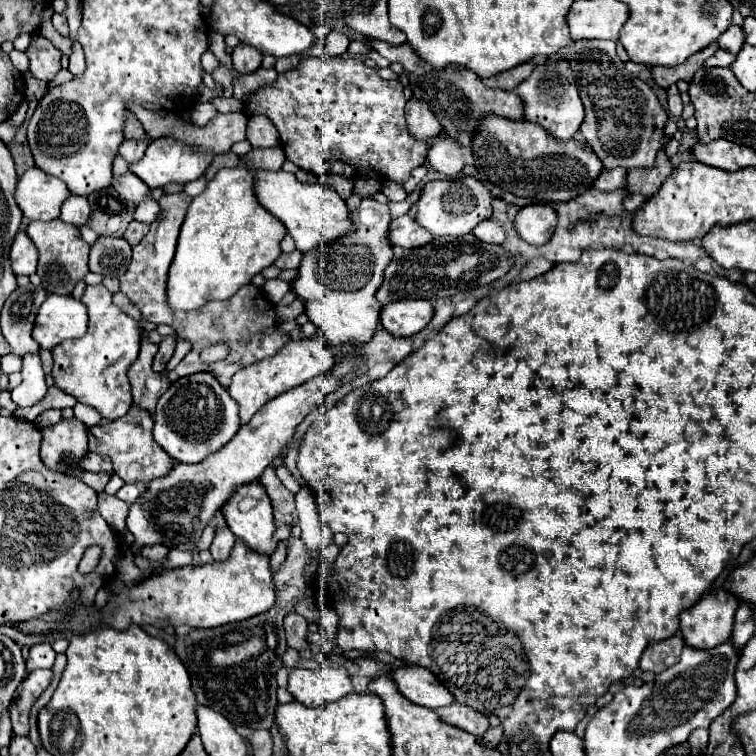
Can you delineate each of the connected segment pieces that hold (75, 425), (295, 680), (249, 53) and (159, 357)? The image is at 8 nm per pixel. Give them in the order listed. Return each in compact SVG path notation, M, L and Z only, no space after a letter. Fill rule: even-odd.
M77 418L61 420L53 426L41 428L41 460L49 470L67 472L69 468L81 470L79 462L89 454L87 426Z
M293 668L289 674L287 690L297 702L305 706L325 706L353 692L353 686L345 668Z
M239 44L233 50L231 58L233 58L233 66L239 74L251 74L251 72L259 70L261 60L263 60L263 56L259 52L255 52L255 48L245 46L245 44Z
M165 336L163 340L161 340L161 344L159 344L159 352L155 354L155 358L153 358L153 370L155 372L161 372L163 368L165 368L165 364L171 360L171 356L173 356L173 352L175 352L175 338L173 336Z

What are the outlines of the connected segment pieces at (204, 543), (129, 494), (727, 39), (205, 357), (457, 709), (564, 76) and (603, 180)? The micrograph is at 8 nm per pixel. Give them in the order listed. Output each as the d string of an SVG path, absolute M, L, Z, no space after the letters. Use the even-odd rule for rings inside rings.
M207 526L203 530L202 536L201 536L199 542L197 542L197 546L195 546L195 550L192 551L193 554L196 555L202 550L209 549L214 536L215 536L215 528L212 526Z
M141 482L141 484L125 484L119 492L117 492L117 498L121 498L123 502L127 502L129 506L131 504L135 504L141 496L143 496L143 492L147 490L147 486Z
M731 24L731 26L719 36L717 42L719 42L719 48L723 48L723 50L727 50L727 52L731 52L731 54L739 54L739 50L741 50L743 44L745 44L745 34L743 34L741 26Z
M219 343L204 349L201 353L201 359L203 362L213 363L225 359L228 354L229 348L227 344Z
M459 702L443 706L443 708L435 710L435 712L443 722L447 722L451 726L457 726L459 730L465 730L465 732L475 734L475 736L481 736L489 728L489 722L487 722L485 714L475 712L469 706L463 706Z
M549 60L547 64L539 64L535 74L531 74L531 78L527 78L527 82L519 84L519 90L515 90L525 104L525 118L529 122L541 124L549 134L553 134L555 138L567 140L573 138L575 132L579 130L579 124L583 122L583 104L579 98L579 92L575 88L575 82L571 78L571 74L567 72L569 64L563 60ZM549 76L557 76L563 80L561 86L551 86L547 84Z
M603 170L595 182L595 188L599 192L615 192L627 188L627 170Z

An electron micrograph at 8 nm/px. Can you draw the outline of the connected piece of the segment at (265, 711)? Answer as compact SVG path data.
M287 538L287 558L277 574L273 574L277 586L277 604L259 618L239 622L239 626L221 626L219 630L193 630L187 636L179 636L175 652L189 670L193 692L197 702L223 714L229 722L247 728L269 730L277 710L277 682L275 672L283 666L281 656L287 650L283 618L291 608L311 596L311 586L305 580L305 568L311 562L311 550L301 538Z

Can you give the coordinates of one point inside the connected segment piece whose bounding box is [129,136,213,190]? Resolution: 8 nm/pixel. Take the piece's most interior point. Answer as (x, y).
(166, 161)

